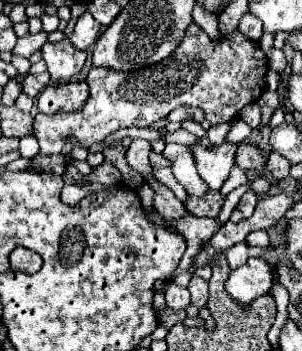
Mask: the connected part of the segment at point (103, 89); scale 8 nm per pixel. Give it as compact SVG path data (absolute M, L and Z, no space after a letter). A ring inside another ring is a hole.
M193 22L187 28L185 40L175 48L175 52L161 60L159 64L153 64L149 68L143 68L139 72L113 72L107 68L91 68L89 70L89 98L83 104L81 110L69 114L69 112L57 112L53 116L37 114L33 122L33 136L39 140L39 152L53 156L53 154L63 154L69 156L73 150L73 144L69 138L75 138L83 148L89 148L91 144L97 144L105 140L109 134L127 128L127 126L139 126L139 128L149 128L151 122L165 118L171 110L175 110L179 104L189 104L189 106L201 106L205 110L205 118L211 124L219 122L229 122L237 118L243 106L257 102L257 98L265 92L265 76L267 72L267 58L263 56L263 50L259 48L259 42L247 40L241 32L235 32L229 38L219 40L217 44L209 40L209 36Z

